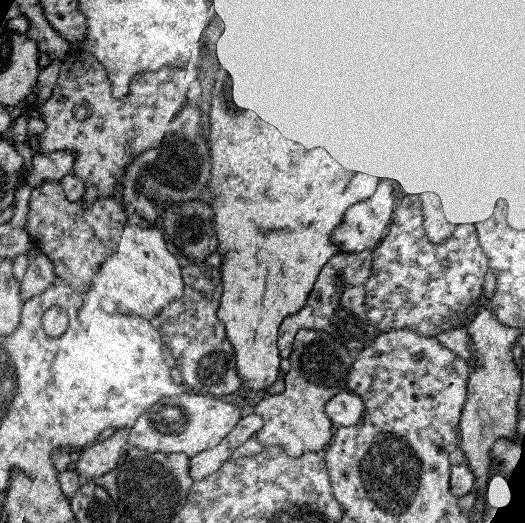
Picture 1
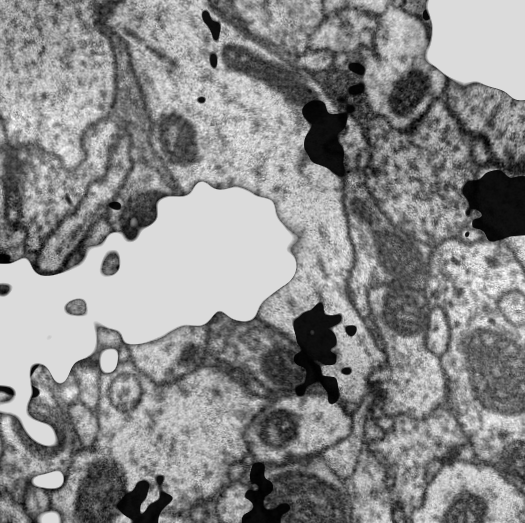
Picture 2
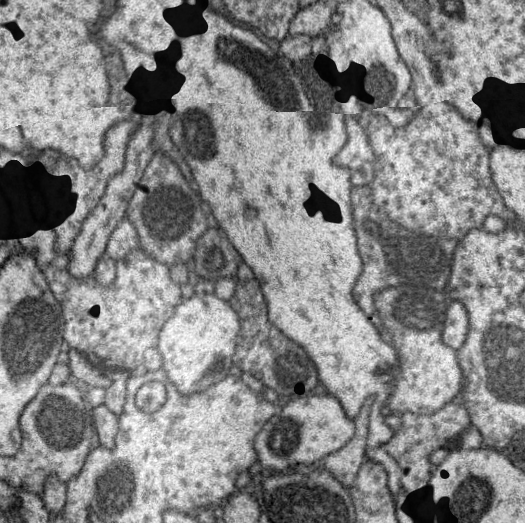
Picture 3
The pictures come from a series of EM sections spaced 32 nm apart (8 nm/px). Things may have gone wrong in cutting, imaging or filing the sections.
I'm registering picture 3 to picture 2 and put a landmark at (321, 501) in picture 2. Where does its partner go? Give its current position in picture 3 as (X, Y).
(326, 510)

